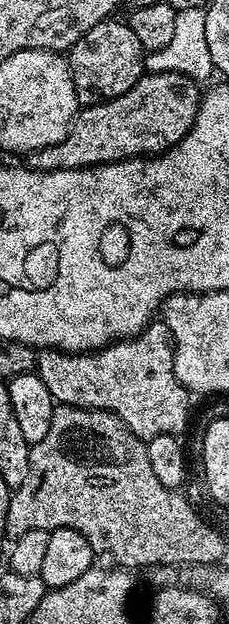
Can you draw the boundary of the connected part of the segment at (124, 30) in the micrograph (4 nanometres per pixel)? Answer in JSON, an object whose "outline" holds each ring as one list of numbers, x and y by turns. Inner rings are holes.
{"outline":[[115,19,97,22,66,53,76,97,84,105,117,98,145,75,145,53,141,42,137,42,137,34,122,19]]}

